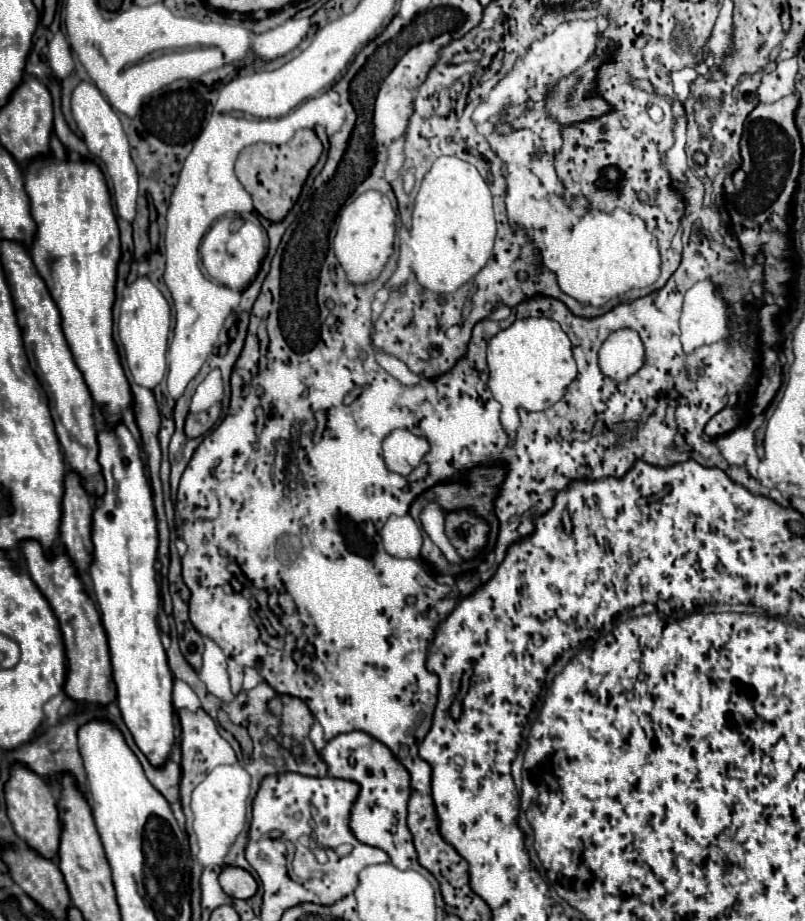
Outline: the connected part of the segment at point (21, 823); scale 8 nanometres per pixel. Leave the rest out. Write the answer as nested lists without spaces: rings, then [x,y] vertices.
[[[21,763],[11,765],[9,781],[5,783],[5,803],[7,803],[7,815],[13,823],[15,833],[19,839],[23,839],[31,849],[41,853],[47,859],[53,859],[59,849],[59,811],[57,801],[51,793],[49,783],[41,779],[41,775],[33,775],[27,767],[21,767]]]

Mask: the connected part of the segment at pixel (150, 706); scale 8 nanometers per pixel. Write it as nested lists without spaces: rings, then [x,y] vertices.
[[[125,423],[113,427],[101,427],[97,433],[99,441],[99,465],[105,479],[105,493],[95,499],[93,523],[91,523],[91,541],[93,541],[93,561],[89,565],[89,577],[93,581],[93,593],[97,607],[101,611],[103,627],[109,639],[109,653],[113,665],[113,679],[117,685],[117,701],[125,725],[129,727],[135,743],[145,753],[153,765],[163,765],[169,759],[171,745],[175,741],[173,727],[173,675],[167,667],[165,649],[159,639],[157,613],[159,613],[159,587],[155,581],[155,559],[157,559],[157,519],[151,499],[151,487],[145,477],[139,443],[133,439]]]

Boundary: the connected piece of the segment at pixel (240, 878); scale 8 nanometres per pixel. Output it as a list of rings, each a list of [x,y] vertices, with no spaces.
[[[225,865],[221,869],[219,885],[223,887],[227,895],[239,897],[239,899],[249,899],[257,891],[257,883],[251,877],[251,873],[241,867],[231,867],[231,865]]]

